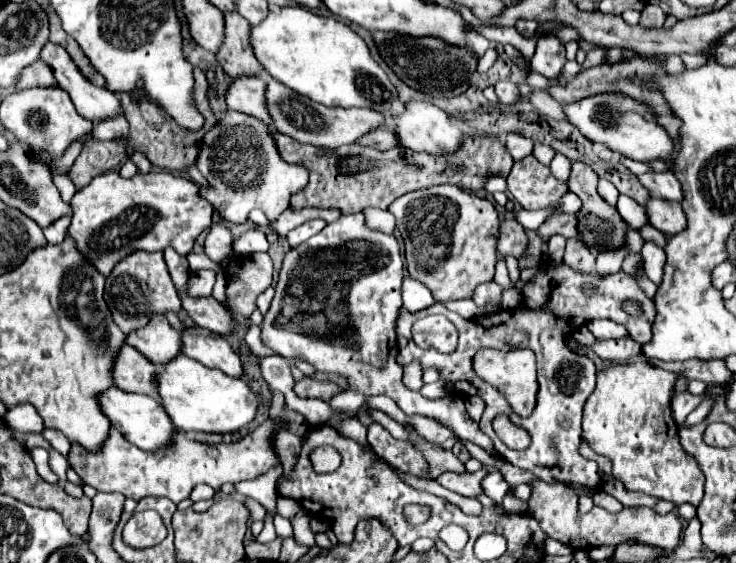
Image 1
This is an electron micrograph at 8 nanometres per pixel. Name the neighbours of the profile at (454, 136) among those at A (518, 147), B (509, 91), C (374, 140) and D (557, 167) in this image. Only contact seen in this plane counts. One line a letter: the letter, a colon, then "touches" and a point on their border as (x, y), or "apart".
A: apart
B: apart
C: touches (394, 131)
D: apart

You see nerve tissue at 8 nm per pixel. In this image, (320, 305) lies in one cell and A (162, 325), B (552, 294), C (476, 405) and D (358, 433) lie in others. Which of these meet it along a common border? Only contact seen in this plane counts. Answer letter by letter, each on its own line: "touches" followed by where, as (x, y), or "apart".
A: apart
B: touches (492, 442)
C: touches (467, 412)
D: touches (345, 418)

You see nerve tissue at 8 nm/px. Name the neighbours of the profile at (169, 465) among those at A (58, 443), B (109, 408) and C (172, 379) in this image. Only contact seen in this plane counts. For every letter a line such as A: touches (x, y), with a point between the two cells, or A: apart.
A: touches (68, 451)
B: touches (136, 445)
C: touches (183, 431)

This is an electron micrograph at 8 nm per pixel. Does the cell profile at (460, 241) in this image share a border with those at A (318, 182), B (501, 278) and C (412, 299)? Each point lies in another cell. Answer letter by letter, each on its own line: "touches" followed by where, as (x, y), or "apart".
A: touches (430, 186)
B: touches (495, 267)
C: touches (425, 286)

